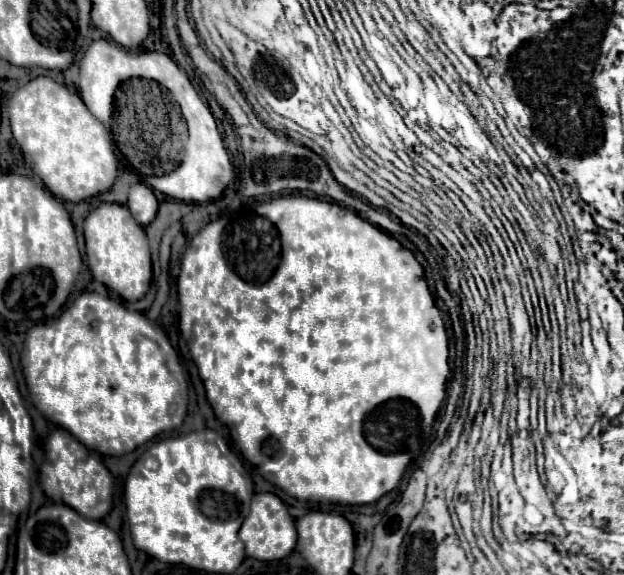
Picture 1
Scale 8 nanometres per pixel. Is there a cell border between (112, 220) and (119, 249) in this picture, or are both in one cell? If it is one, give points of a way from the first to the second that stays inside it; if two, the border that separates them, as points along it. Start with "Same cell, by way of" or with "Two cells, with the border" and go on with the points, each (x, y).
Same cell, by way of (118, 234)

